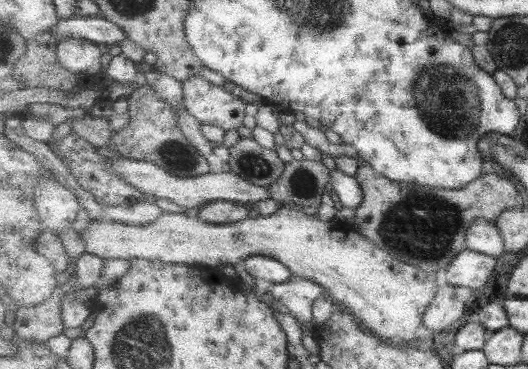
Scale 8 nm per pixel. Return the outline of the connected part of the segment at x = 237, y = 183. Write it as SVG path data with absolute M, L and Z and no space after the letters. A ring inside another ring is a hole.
M131 158L125 159L111 159L110 162L115 168L115 172L119 173L125 180L129 180L131 184L136 185L144 193L153 194L157 198L165 198L179 207L186 208L203 208L205 205L215 201L235 201L238 203L245 202L261 202L272 198L269 187L264 187L258 184L253 184L235 172L219 172L205 174L197 177L181 178L174 176L166 169L141 160L134 160Z

